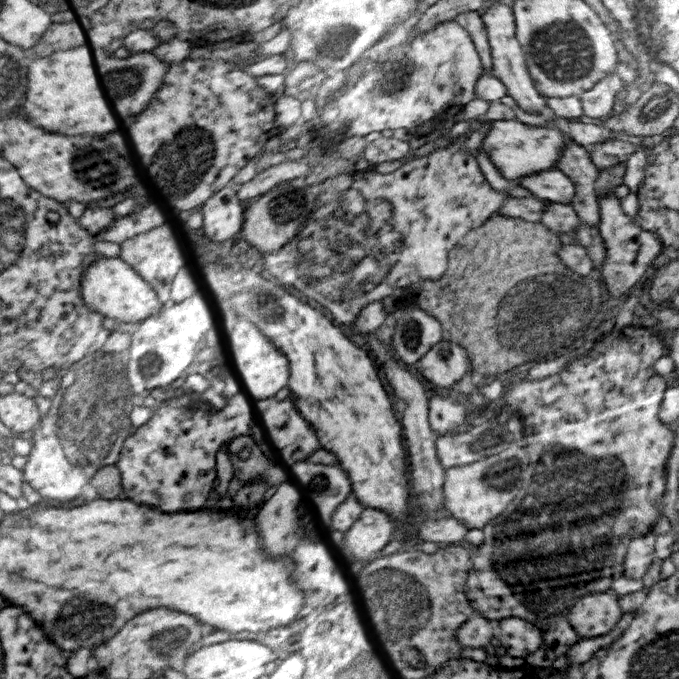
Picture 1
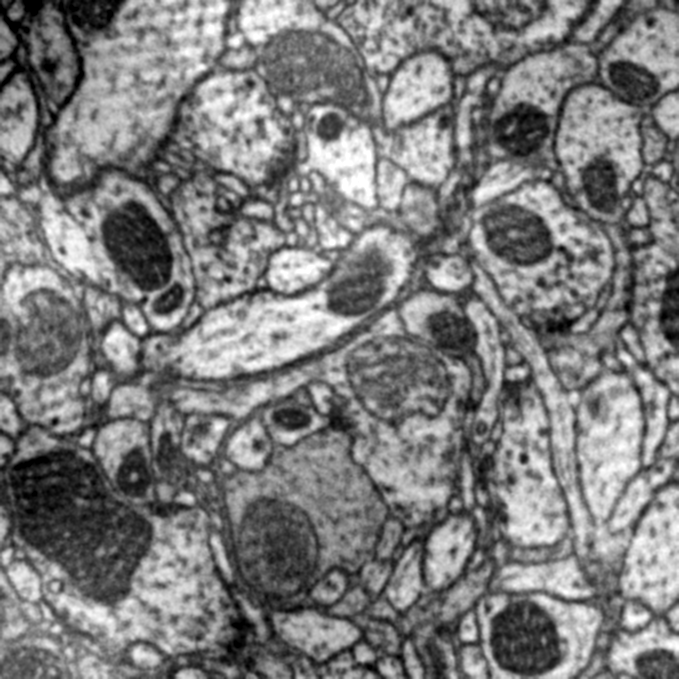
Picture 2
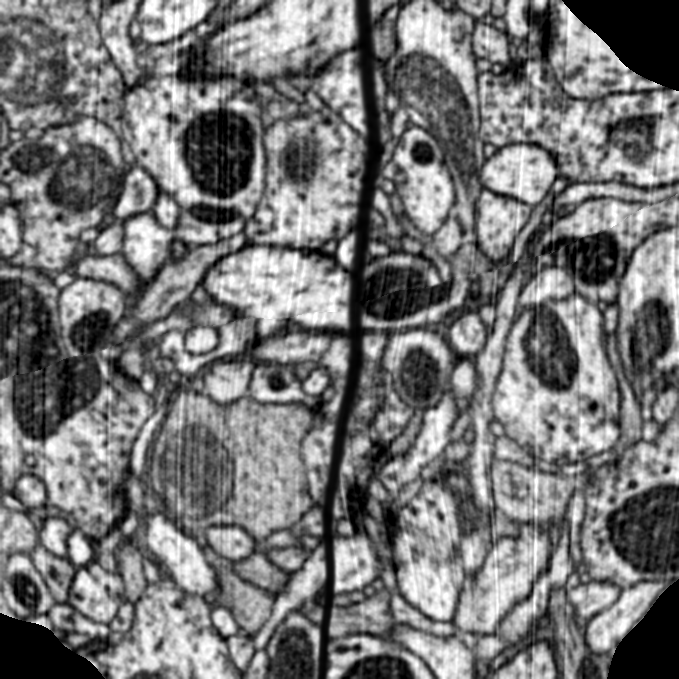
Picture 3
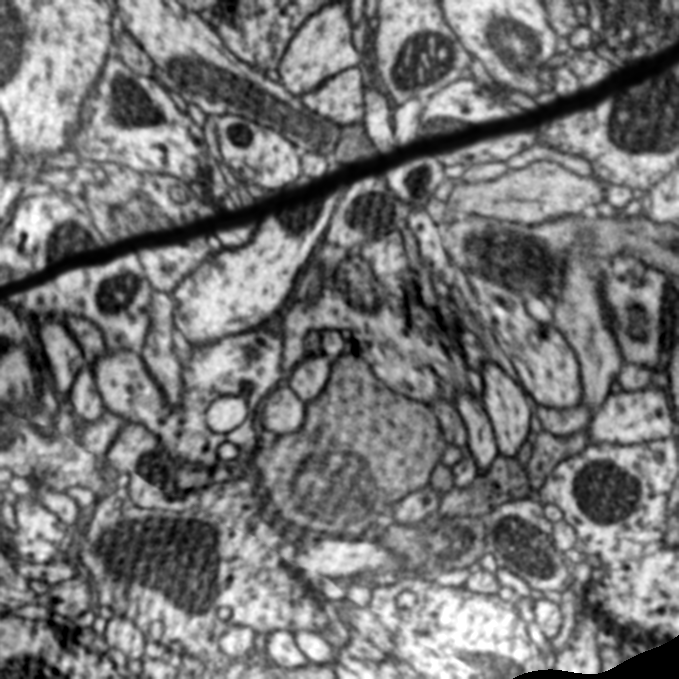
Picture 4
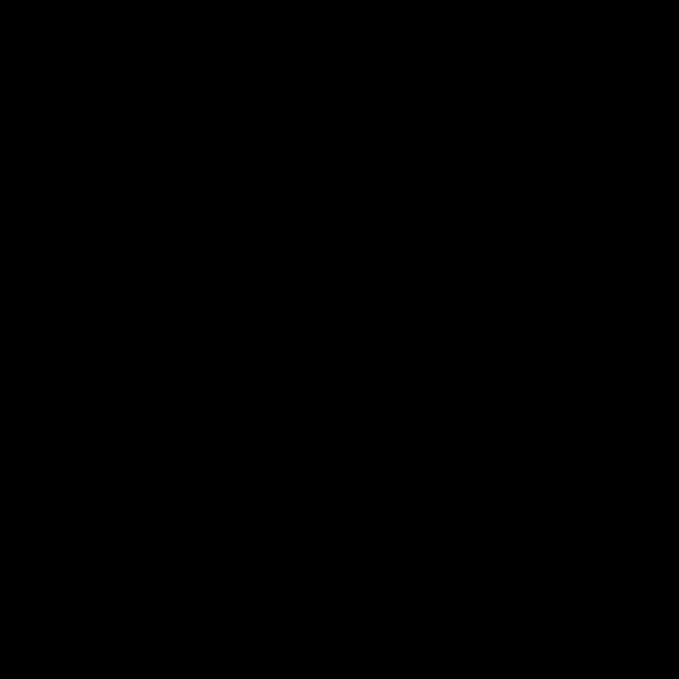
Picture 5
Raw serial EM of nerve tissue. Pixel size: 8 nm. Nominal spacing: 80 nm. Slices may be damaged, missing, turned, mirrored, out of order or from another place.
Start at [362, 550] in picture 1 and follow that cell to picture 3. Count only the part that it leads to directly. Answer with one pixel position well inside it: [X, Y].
[146, 249]

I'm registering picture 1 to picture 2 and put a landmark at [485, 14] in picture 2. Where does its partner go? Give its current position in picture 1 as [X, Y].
[12, 243]

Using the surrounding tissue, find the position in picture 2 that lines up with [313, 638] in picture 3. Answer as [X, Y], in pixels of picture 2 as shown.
[432, 626]

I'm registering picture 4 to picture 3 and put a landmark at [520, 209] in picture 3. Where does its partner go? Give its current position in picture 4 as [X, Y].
[346, 79]

